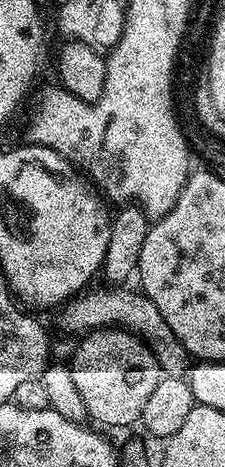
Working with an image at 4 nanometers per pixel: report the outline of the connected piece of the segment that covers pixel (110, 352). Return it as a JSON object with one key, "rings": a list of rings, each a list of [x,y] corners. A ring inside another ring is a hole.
{"rings":[[[98,328],[81,335],[70,367],[76,389],[82,394],[82,402],[86,402],[88,420],[105,424],[100,425],[105,429],[135,425],[162,375],[148,345],[127,328]]]}

